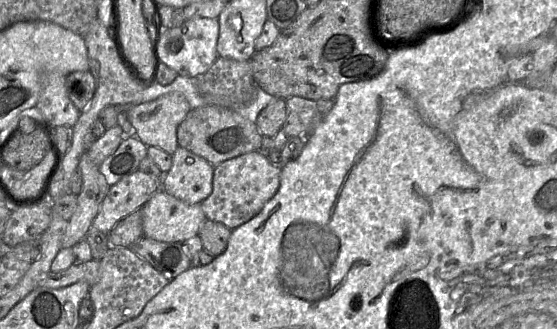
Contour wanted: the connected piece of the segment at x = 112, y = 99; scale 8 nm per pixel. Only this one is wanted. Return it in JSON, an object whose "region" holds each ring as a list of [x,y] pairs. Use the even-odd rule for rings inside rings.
{"region":[[[97,18],[87,33],[82,36],[87,47],[90,71],[97,80],[97,89],[90,105],[81,111],[78,121],[73,126],[72,145],[63,155],[62,168],[64,171],[64,193],[70,193],[70,181],[73,173],[78,169],[85,149],[85,138],[91,134],[93,124],[99,119],[100,112],[109,105],[116,106],[122,111],[127,108],[151,102],[157,96],[152,95],[152,85],[142,79],[123,57],[118,45],[107,31],[107,27]]]}

